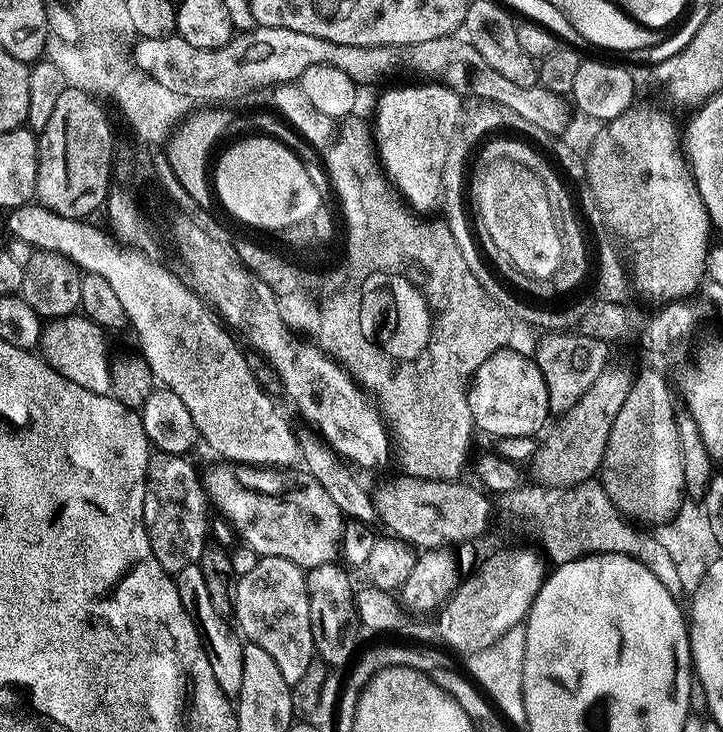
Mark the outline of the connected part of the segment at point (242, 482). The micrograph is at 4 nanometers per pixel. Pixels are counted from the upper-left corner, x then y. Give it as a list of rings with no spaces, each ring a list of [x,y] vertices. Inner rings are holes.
[[[218,464],[208,476],[206,472],[208,499],[232,518],[231,525],[238,528],[257,557],[286,558],[305,570],[333,559],[334,542],[339,541],[345,517],[308,471]]]

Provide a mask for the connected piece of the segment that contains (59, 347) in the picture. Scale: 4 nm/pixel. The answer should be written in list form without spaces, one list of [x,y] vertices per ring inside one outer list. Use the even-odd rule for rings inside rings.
[[[75,314],[60,319],[49,319],[43,325],[38,345],[39,355],[62,378],[70,378],[70,382],[78,382],[82,390],[91,392],[112,391],[112,367],[108,362],[108,340],[105,329],[94,321],[86,319],[83,314]]]

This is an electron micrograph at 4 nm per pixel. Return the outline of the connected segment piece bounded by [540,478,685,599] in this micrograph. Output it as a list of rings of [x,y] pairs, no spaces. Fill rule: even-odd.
[[[597,479],[583,480],[582,483],[566,488],[554,510],[541,520],[543,551],[552,553],[552,562],[565,564],[584,555],[595,552],[626,553],[635,558],[662,583],[672,597],[681,599],[685,593],[678,570],[671,555],[664,549],[653,533],[636,530],[633,524],[606,494],[603,484]]]

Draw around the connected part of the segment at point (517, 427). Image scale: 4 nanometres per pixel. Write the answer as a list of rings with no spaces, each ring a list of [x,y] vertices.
[[[515,347],[500,348],[470,378],[468,385],[468,401],[470,402],[470,414],[473,425],[484,432],[489,432],[493,438],[510,435],[530,435],[535,437],[538,430],[544,424],[544,419],[550,416],[548,410],[548,395],[546,394],[546,384],[542,378],[542,372],[538,370],[535,359],[531,355],[523,356],[520,352],[515,352]]]

